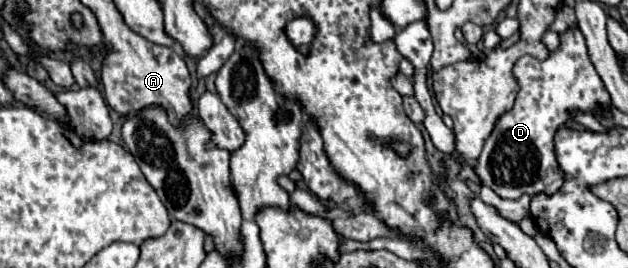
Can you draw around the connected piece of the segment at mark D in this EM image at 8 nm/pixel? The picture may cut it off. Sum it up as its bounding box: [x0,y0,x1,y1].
[473,28,611,200]

